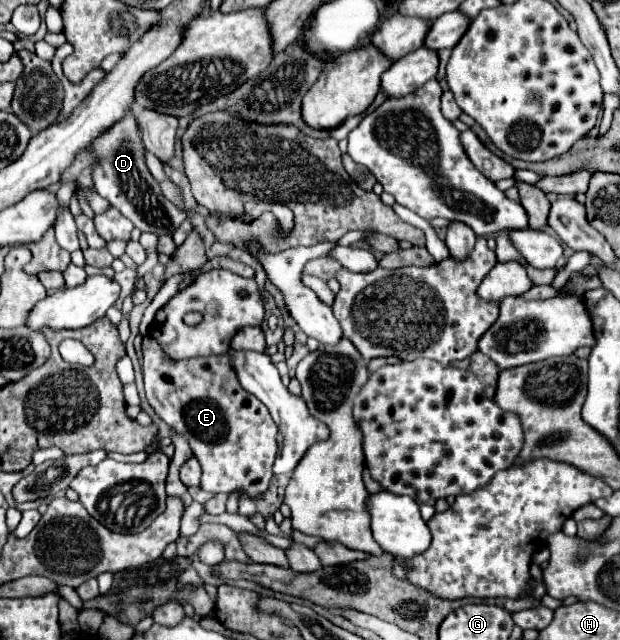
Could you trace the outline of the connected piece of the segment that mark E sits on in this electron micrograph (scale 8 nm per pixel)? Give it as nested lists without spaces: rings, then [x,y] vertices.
[[[144,336],[142,370],[148,402],[166,424],[188,438],[194,456],[200,460],[202,490],[212,494],[242,490],[256,498],[268,488],[278,452],[278,430],[266,406],[238,384],[226,354],[174,362],[154,338]]]

